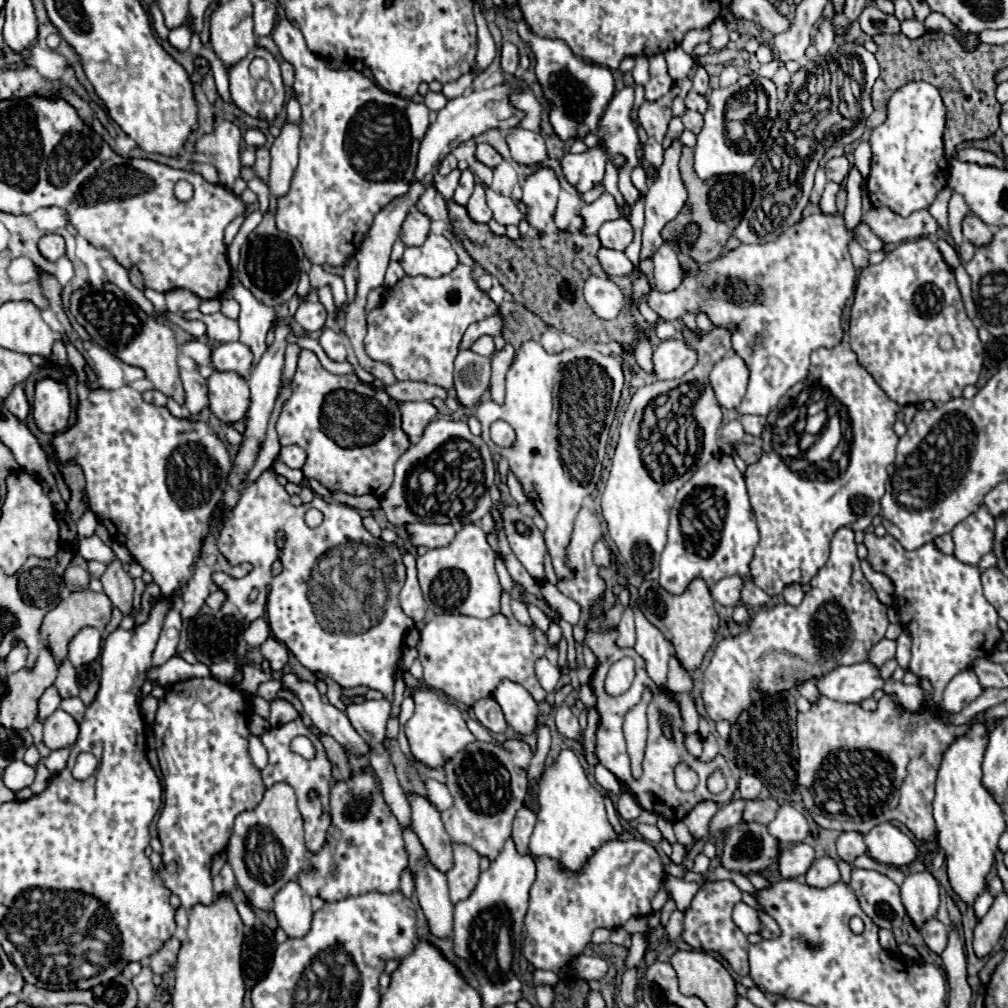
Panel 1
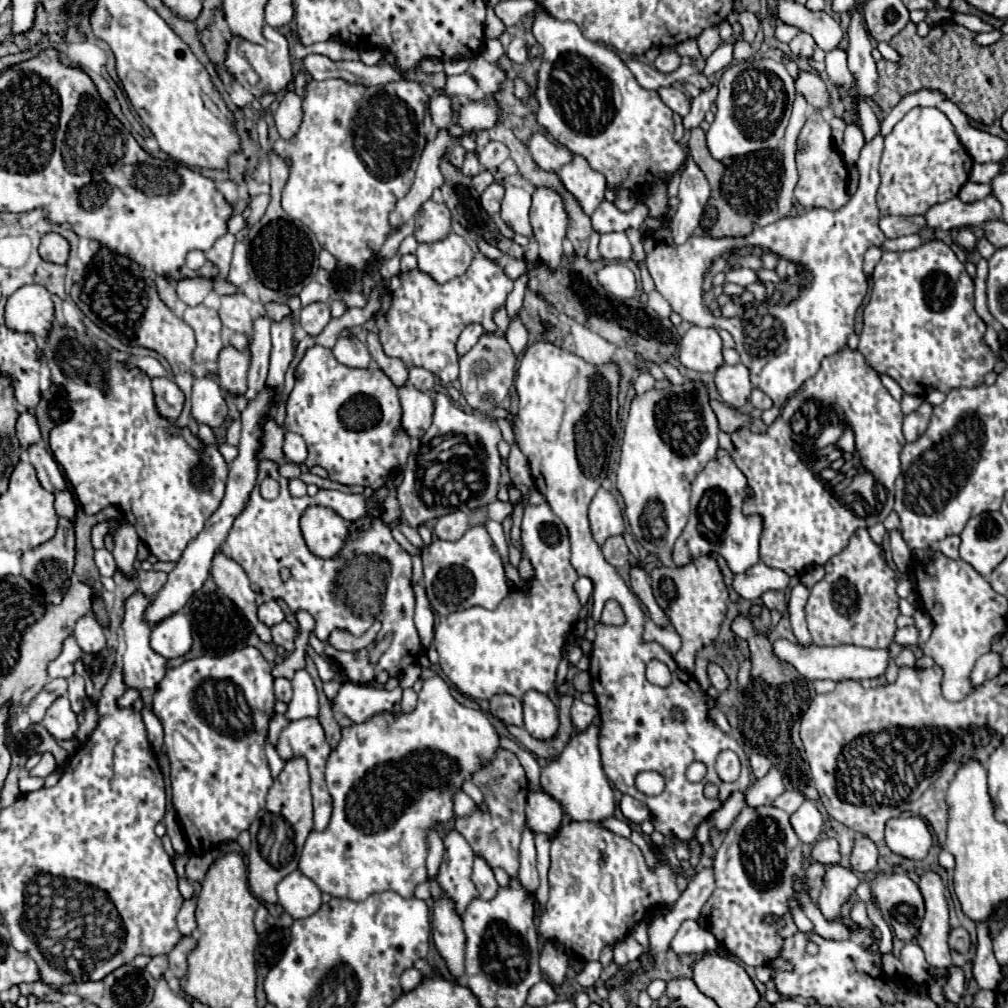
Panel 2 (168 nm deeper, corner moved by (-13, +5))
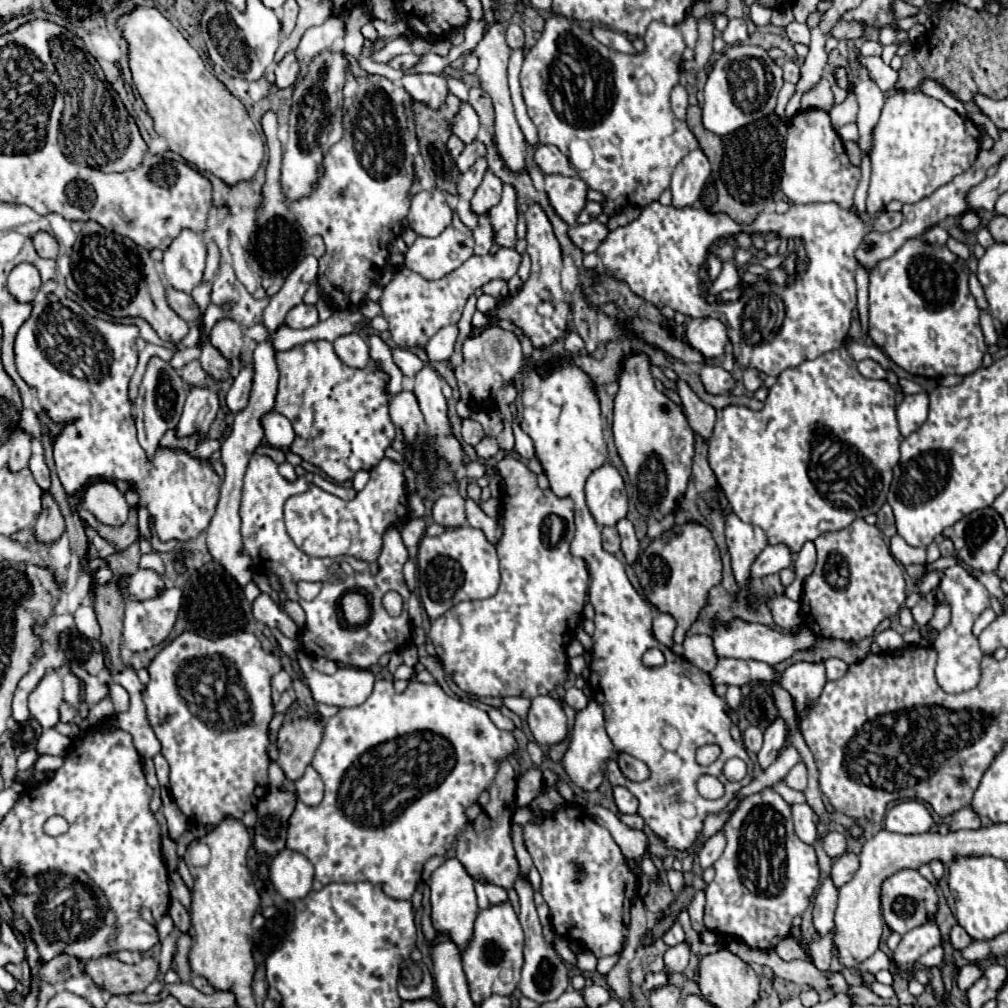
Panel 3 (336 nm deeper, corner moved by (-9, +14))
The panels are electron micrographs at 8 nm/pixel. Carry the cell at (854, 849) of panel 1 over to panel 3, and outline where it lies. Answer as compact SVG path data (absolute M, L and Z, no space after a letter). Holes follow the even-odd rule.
M843 854L833 862L833 870L831 870L831 880L837 888L841 888L843 884L847 884L855 872L859 868L859 856L857 854Z

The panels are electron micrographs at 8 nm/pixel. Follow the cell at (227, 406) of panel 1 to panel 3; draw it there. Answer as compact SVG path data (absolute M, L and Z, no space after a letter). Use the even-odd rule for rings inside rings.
M221 318L211 330L211 344L227 358L235 360L243 350L243 328L231 318Z

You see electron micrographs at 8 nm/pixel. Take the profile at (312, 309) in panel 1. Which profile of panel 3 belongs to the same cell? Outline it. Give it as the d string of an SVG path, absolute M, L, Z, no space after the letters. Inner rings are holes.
M299 304L295 308L289 310L287 318L285 318L285 324L291 326L291 328L311 328L319 322L317 318L317 308L315 306L307 306L307 304Z

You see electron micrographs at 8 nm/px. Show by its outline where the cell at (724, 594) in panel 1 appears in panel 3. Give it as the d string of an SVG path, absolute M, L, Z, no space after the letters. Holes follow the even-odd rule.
M769 544L759 558L755 560L755 564L751 566L751 576L753 578L761 578L767 574L775 574L781 572L783 568L789 568L793 562L793 554L785 544Z

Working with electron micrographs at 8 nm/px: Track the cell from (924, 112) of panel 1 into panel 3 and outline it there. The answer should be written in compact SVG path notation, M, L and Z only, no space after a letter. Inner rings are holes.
M897 90L885 100L881 118L871 132L871 186L867 212L875 214L883 204L899 200L919 202L939 186L967 172L981 150L981 132L969 120L947 108L941 100L921 92Z

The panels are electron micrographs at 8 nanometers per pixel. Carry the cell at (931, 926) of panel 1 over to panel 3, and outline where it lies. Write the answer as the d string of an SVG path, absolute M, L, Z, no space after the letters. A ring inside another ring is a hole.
M955 924L955 926L951 928L951 946L953 946L955 950L963 950L963 948L967 948L969 944L971 944L969 934L967 934L959 924Z

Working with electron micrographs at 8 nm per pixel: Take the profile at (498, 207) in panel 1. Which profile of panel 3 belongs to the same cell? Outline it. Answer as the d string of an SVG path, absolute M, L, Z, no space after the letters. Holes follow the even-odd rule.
M509 184L503 186L501 202L489 210L489 218L493 226L493 242L503 248L515 248L517 244L517 234L515 234L517 194L513 186Z

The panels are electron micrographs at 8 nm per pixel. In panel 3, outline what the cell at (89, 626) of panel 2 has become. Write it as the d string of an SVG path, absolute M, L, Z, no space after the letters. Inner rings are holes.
M83 602L73 616L75 616L75 626L81 634L85 634L87 638L99 638L101 636L99 622L97 622L97 616L95 616L91 602Z

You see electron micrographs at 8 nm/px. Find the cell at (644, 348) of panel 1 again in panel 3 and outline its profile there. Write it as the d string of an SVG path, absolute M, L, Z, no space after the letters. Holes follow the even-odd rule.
M679 380L679 396L681 396L681 402L683 402L683 408L685 408L685 414L687 414L687 420L691 424L691 428L701 434L703 438L709 438L711 436L711 430L715 426L715 410L701 402L695 392L687 386L687 382Z

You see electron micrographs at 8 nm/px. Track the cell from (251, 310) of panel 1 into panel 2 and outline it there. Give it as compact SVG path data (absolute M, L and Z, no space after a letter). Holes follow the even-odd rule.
M261 315L253 323L253 335L249 341L251 351L251 369L249 369L249 389L245 399L251 401L259 389L265 387L267 371L269 371L269 355L271 355L271 319L267 315Z

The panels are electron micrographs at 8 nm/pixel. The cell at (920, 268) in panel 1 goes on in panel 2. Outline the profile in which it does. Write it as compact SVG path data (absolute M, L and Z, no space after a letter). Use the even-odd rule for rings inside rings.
M931 239L903 253L885 251L873 271L871 297L863 309L859 351L877 373L895 379L909 395L927 397L933 389L949 393L955 387L979 387L997 357L983 339L987 325L975 313L973 301L973 279L945 241ZM953 331L961 331L961 337L953 337Z

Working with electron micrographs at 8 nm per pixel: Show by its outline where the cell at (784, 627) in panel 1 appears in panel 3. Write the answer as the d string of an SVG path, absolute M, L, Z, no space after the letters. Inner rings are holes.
M857 518L851 526L825 532L815 538L817 562L813 572L803 582L801 594L801 620L803 624L819 638L843 638L843 640L859 640L871 636L883 618L891 618L899 612L901 604L905 604L905 578L899 562L893 558L889 546L883 542L881 532L867 524L863 518Z

